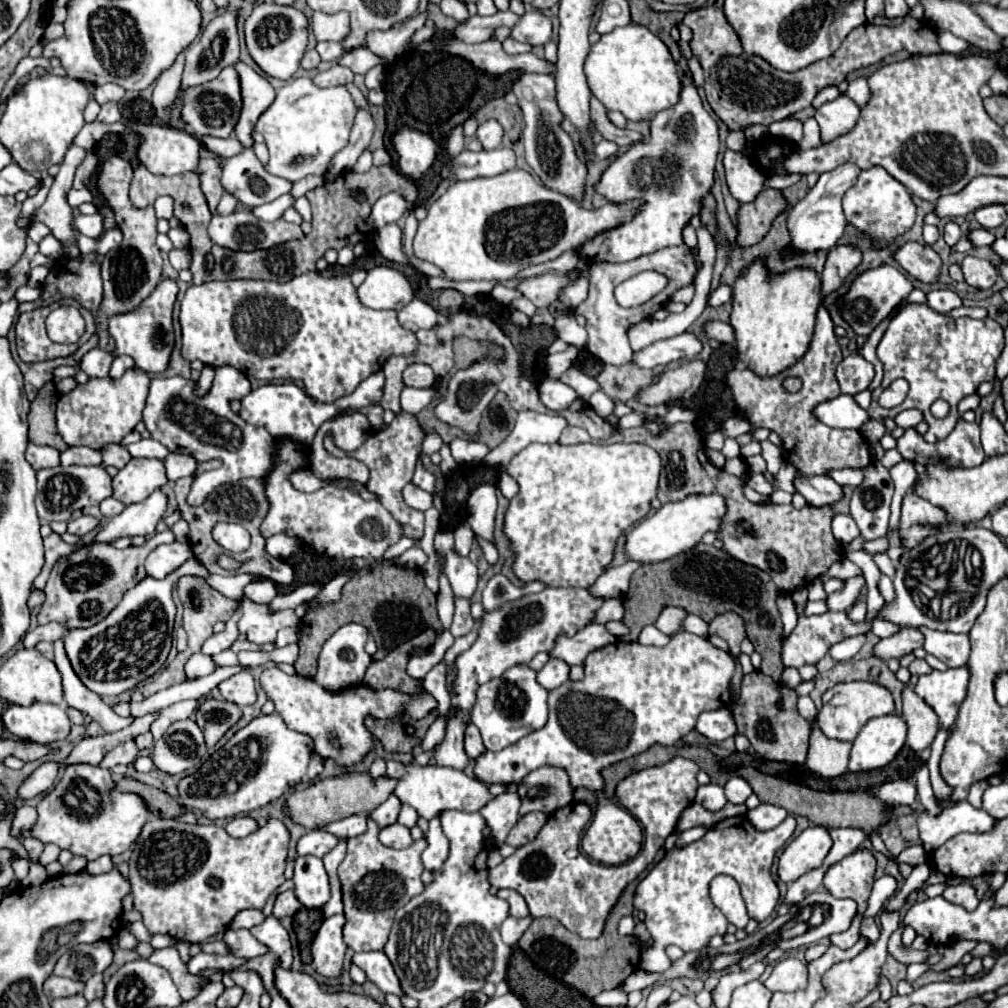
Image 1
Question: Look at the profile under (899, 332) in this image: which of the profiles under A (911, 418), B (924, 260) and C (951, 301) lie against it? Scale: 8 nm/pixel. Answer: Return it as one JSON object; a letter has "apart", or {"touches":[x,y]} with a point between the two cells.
{"A":{"touches":[909,409]},"B":"apart","C":{"touches":[934,309]}}

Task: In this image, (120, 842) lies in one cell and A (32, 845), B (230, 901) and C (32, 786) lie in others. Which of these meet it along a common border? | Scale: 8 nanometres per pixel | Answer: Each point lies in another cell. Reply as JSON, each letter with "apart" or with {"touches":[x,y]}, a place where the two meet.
{"A":{"touches":[35,838]},"B":{"touches":[140,832]},"C":{"touches":[53,786]}}

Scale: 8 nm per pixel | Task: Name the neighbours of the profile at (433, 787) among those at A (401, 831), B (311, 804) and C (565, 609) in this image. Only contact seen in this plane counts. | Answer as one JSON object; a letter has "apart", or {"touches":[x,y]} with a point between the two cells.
{"A":"apart","B":{"touches":[392,779]},"C":{"touches":[449,767]}}

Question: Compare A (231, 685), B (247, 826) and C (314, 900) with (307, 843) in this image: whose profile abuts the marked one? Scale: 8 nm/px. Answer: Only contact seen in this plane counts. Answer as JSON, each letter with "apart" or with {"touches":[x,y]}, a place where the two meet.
{"A":"apart","B":"apart","C":{"touches":[311,855]}}

